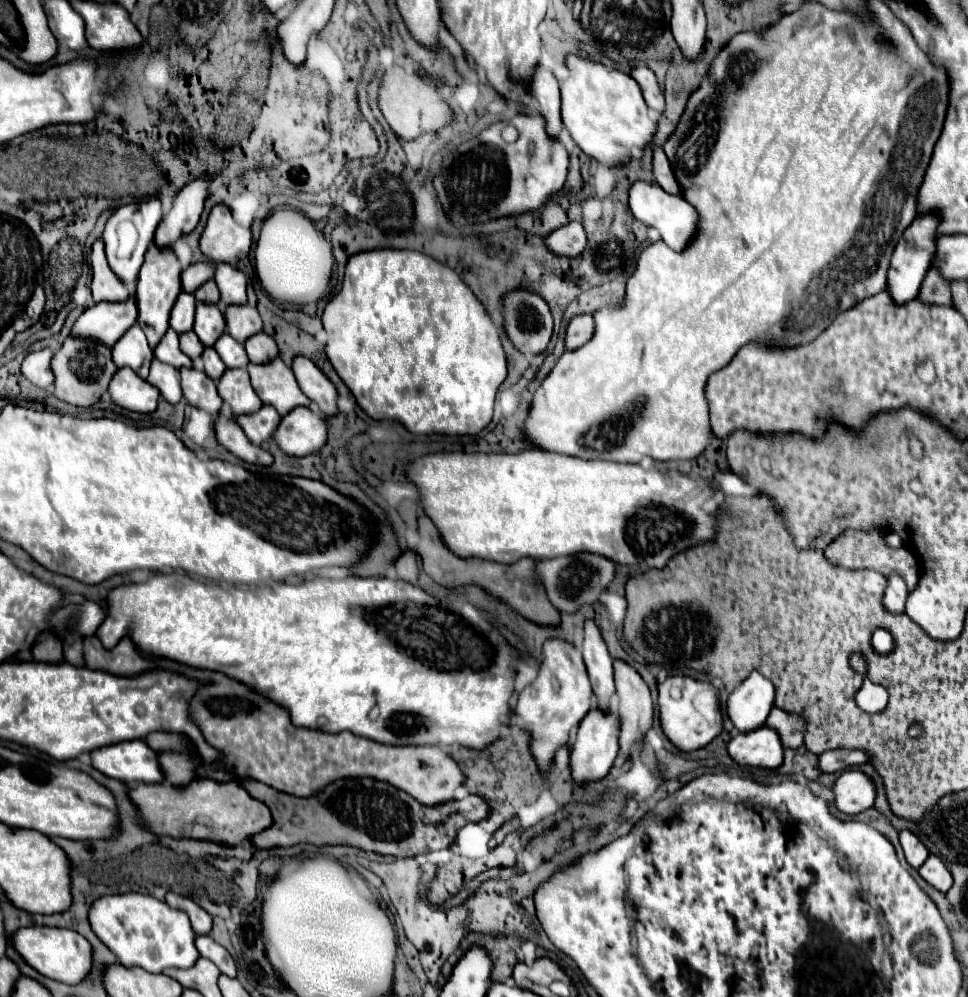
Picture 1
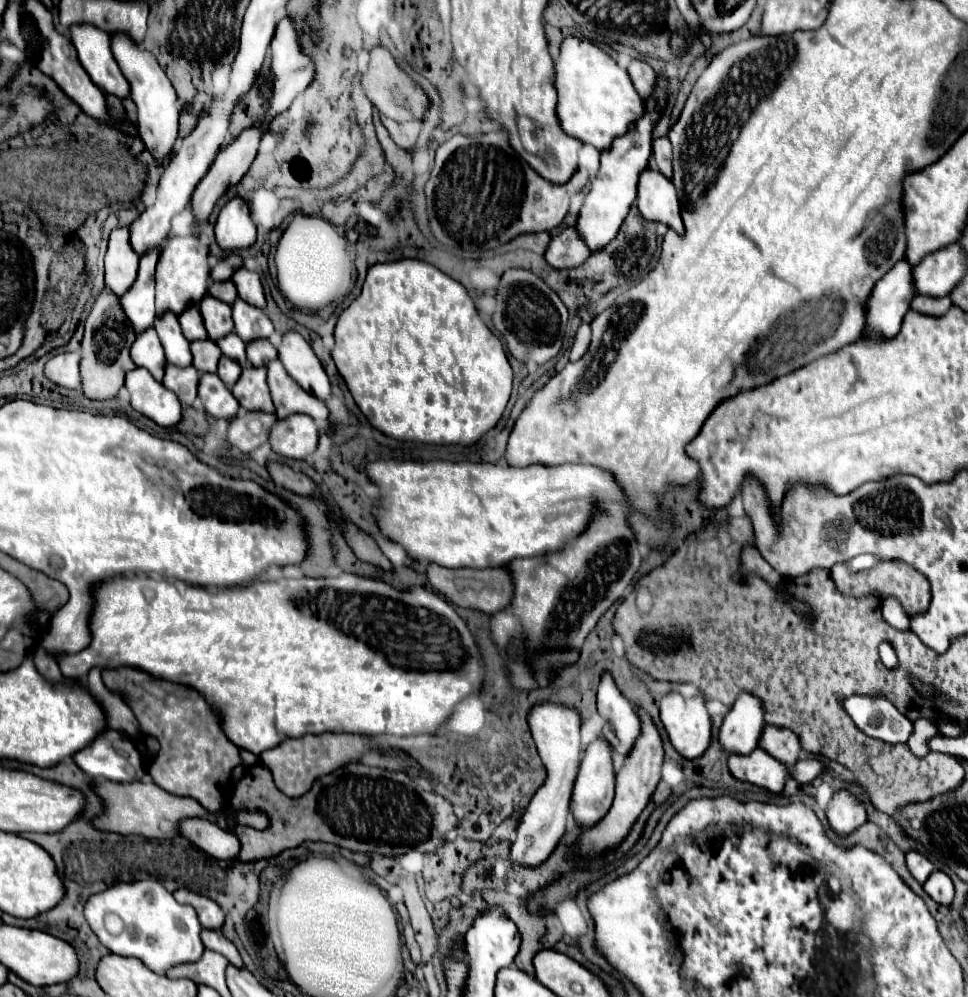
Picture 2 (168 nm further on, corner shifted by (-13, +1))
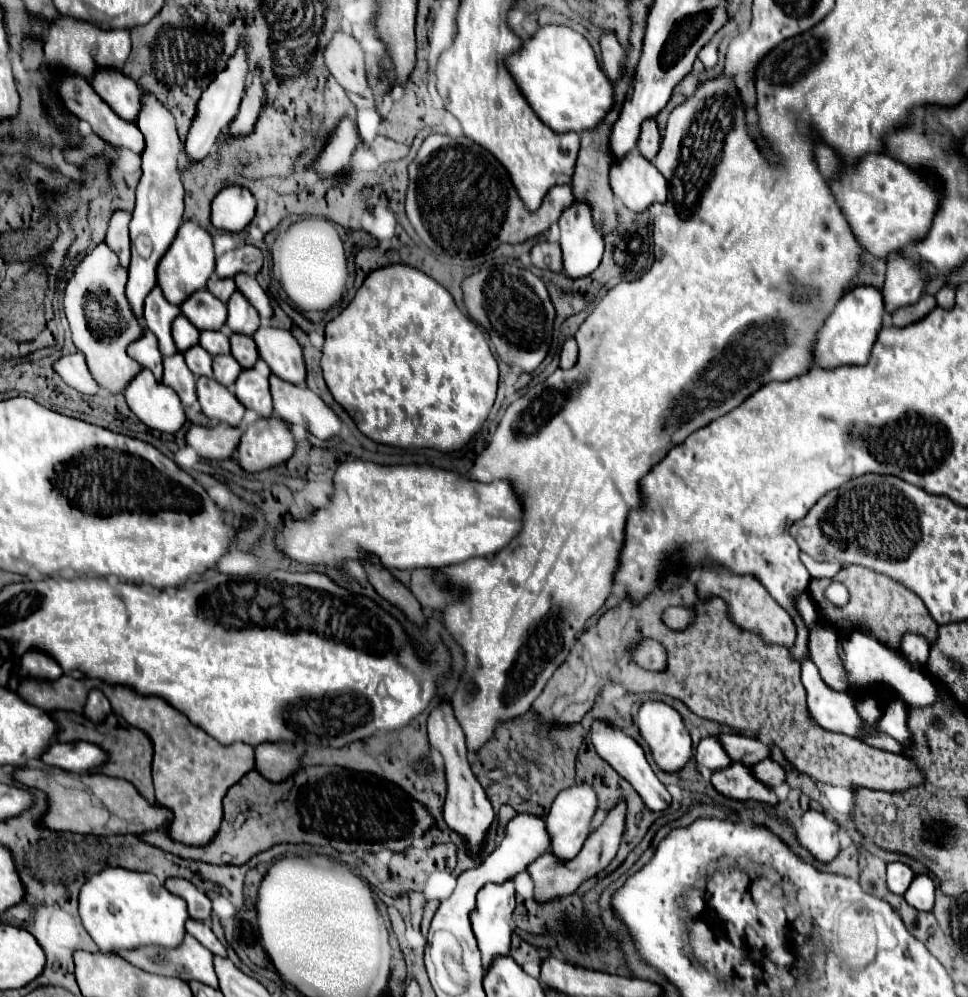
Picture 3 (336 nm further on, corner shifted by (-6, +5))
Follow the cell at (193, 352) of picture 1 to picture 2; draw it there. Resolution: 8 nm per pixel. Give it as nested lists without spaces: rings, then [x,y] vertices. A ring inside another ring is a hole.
[[[204,339],[204,341],[192,341],[190,343],[192,349],[192,357],[194,357],[194,367],[200,373],[208,373],[208,371],[216,371],[218,359],[220,359],[220,347],[212,341],[212,339]]]

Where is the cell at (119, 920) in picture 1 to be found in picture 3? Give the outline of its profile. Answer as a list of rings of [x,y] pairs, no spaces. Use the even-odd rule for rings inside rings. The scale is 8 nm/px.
[[[107,867],[83,883],[79,915],[103,953],[115,953],[117,947],[141,945],[177,947],[181,935],[185,935],[185,919],[189,917],[185,901],[169,893],[155,875],[127,871],[123,867]]]

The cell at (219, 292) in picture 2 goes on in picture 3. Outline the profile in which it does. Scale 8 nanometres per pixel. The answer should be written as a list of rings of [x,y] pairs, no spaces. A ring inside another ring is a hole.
[[[213,275],[213,279],[209,279],[209,283],[207,283],[207,289],[209,289],[217,299],[221,299],[223,303],[227,303],[229,297],[233,295],[233,291],[235,291],[237,287],[235,287],[235,281],[233,281],[233,279],[219,279],[217,275]]]

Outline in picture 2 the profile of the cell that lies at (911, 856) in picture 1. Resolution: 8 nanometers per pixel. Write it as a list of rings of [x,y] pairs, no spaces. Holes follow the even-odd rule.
[[[908,851],[906,853],[906,865],[910,869],[910,873],[920,881],[924,883],[928,879],[928,875],[934,871],[934,863],[930,859],[926,859],[922,853],[918,851]]]

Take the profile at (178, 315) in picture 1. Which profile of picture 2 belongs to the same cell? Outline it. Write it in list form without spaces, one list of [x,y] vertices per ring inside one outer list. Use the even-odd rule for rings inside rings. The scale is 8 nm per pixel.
[[[196,305],[184,309],[180,315],[180,325],[182,325],[182,331],[186,335],[188,341],[196,341],[196,339],[206,339],[206,327],[204,327],[204,321],[202,321],[202,315],[200,315],[200,309]]]

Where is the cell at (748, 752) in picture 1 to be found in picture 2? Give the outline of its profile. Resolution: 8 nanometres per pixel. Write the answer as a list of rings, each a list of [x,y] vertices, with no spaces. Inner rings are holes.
[[[756,749],[748,755],[730,755],[728,767],[736,779],[766,787],[772,793],[780,793],[790,775],[788,765],[784,765],[764,749]]]

